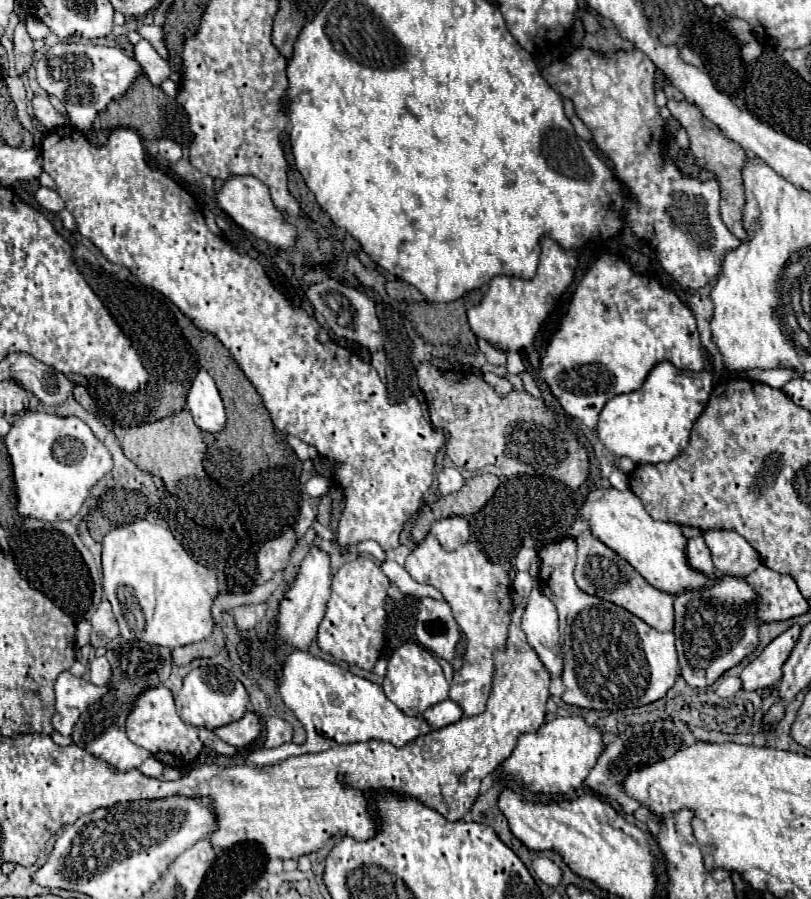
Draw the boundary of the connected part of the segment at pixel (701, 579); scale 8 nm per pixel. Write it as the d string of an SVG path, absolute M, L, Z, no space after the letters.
M599 488L587 496L587 502L581 508L581 516L589 520L593 534L605 542L611 550L615 550L621 558L625 558L651 586L677 596L683 588L705 588L713 584L715 578L691 568L687 560L687 538L681 532L681 526L675 522L653 520L641 500L631 492L619 492L615 488Z

